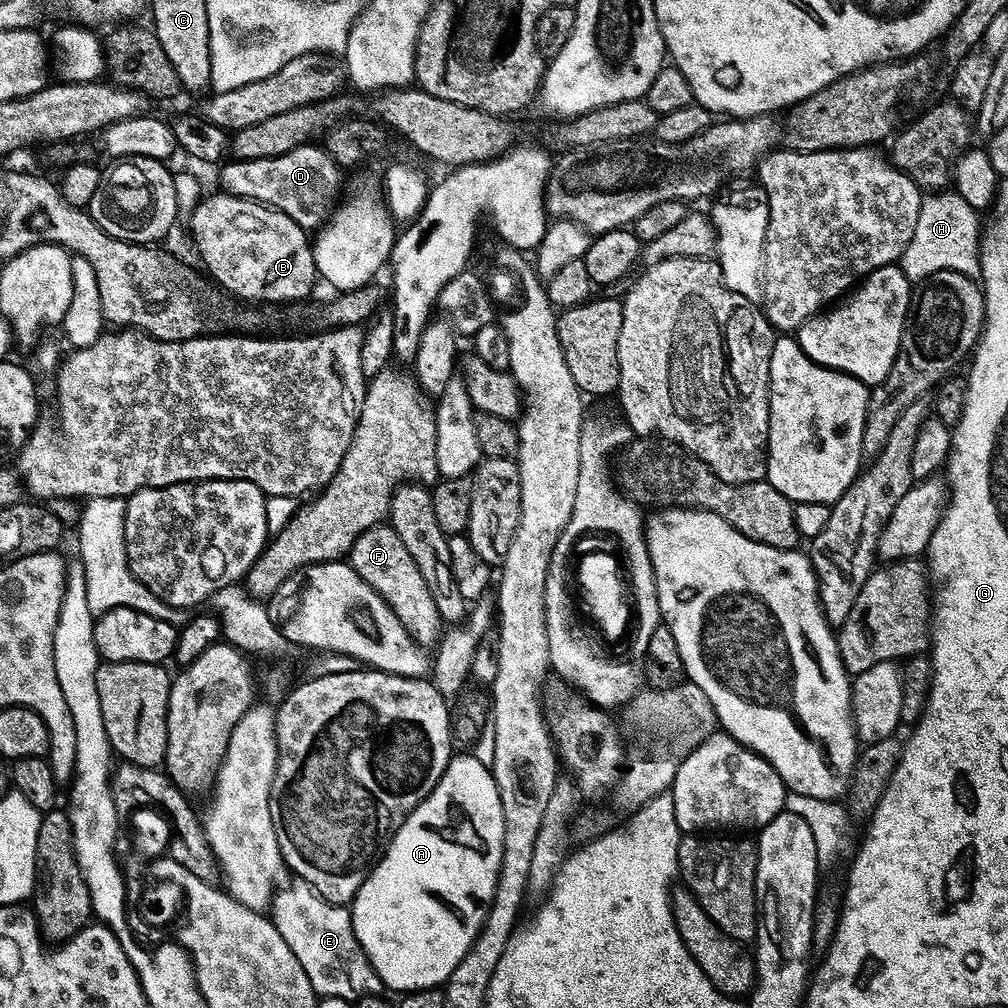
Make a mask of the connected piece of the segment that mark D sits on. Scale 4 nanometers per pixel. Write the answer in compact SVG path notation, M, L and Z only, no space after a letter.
M307 142L293 148L288 153L278 154L276 157L258 158L257 160L229 159L219 165L219 187L231 196L241 196L244 200L257 200L259 204L269 204L282 214L294 218L305 231L319 229L331 215L337 196L342 186L343 169L325 149L318 144Z

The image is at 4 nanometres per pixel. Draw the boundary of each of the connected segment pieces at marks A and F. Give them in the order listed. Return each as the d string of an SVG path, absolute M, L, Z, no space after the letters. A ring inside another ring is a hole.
M456 754L448 761L448 768L442 774L440 781L434 786L434 790L404 819L404 824L393 835L386 851L377 859L350 905L353 932L361 944L361 950L364 951L365 956L371 962L373 970L380 978L381 985L385 989L393 988L396 994L419 992L422 988L440 988L447 985L450 974L459 966L462 958L470 950L470 946L475 943L476 937L480 935L487 918L489 904L491 904L495 894L496 881L499 878L504 852L502 798L499 797L499 788L495 784L491 767L485 761L483 764L478 757L472 755ZM416 880L420 880L420 896L404 896L415 886Z
M383 523L366 530L354 542L346 560L354 571L392 607L394 614L398 614L402 626L406 626L406 630L414 637L417 644L435 645L441 639L442 621L438 614L438 606L434 606L434 598L430 598L430 586L426 586L426 578L422 578L418 566L414 566L414 558L410 558L402 538L398 538L398 534L391 526Z

